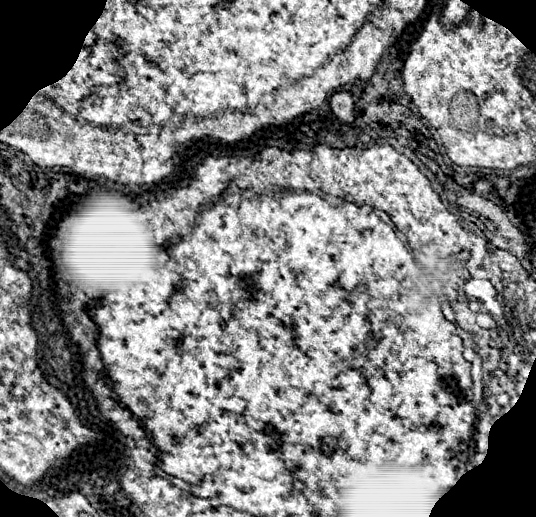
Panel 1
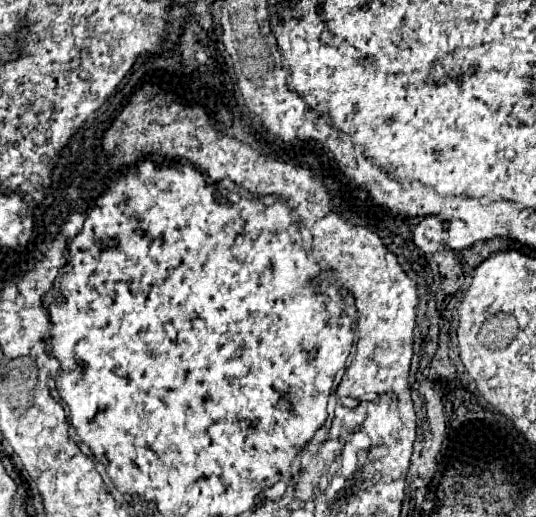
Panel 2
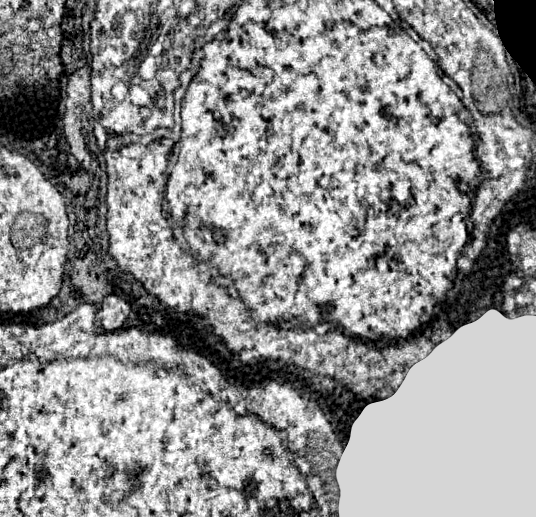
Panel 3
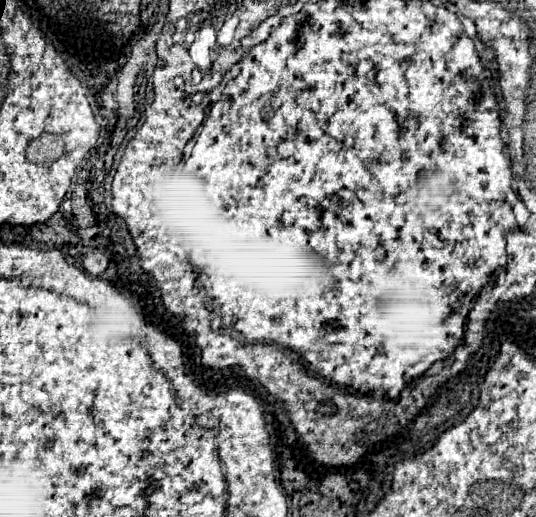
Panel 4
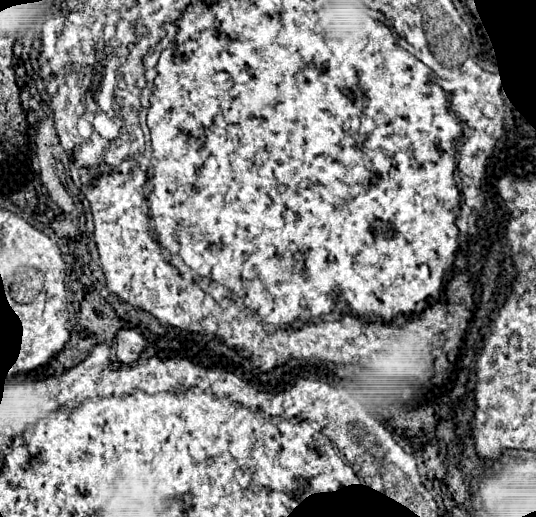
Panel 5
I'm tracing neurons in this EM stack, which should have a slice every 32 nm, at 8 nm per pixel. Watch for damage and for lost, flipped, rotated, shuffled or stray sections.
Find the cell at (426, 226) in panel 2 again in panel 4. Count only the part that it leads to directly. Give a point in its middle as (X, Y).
(93, 263)

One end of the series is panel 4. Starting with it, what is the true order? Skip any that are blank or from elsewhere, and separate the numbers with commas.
4, 1, 5, 3, 2

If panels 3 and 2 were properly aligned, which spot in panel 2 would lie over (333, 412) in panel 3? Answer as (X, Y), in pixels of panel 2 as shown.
(233, 96)

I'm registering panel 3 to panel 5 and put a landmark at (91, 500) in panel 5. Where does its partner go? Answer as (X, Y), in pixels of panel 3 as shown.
(42, 455)

